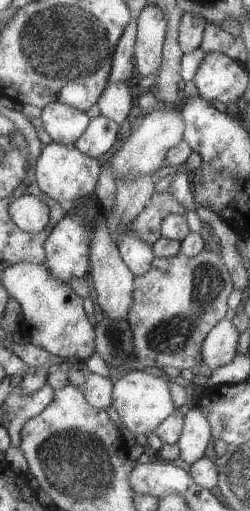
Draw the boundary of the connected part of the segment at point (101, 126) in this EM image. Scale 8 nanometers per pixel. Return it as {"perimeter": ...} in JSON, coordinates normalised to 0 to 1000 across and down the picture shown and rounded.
{"perimeter":[[[400,223],[364,231],[336,260],[292,282],[344,303],[384,309],[456,284],[472,260],[476,241]]]}

